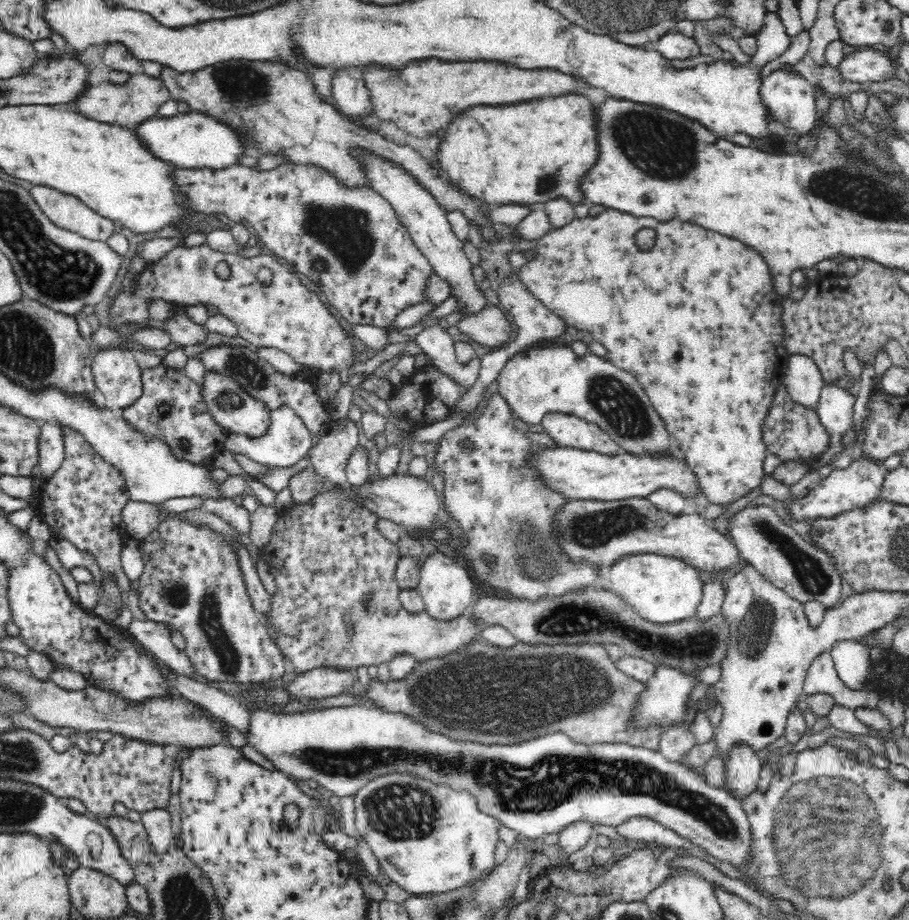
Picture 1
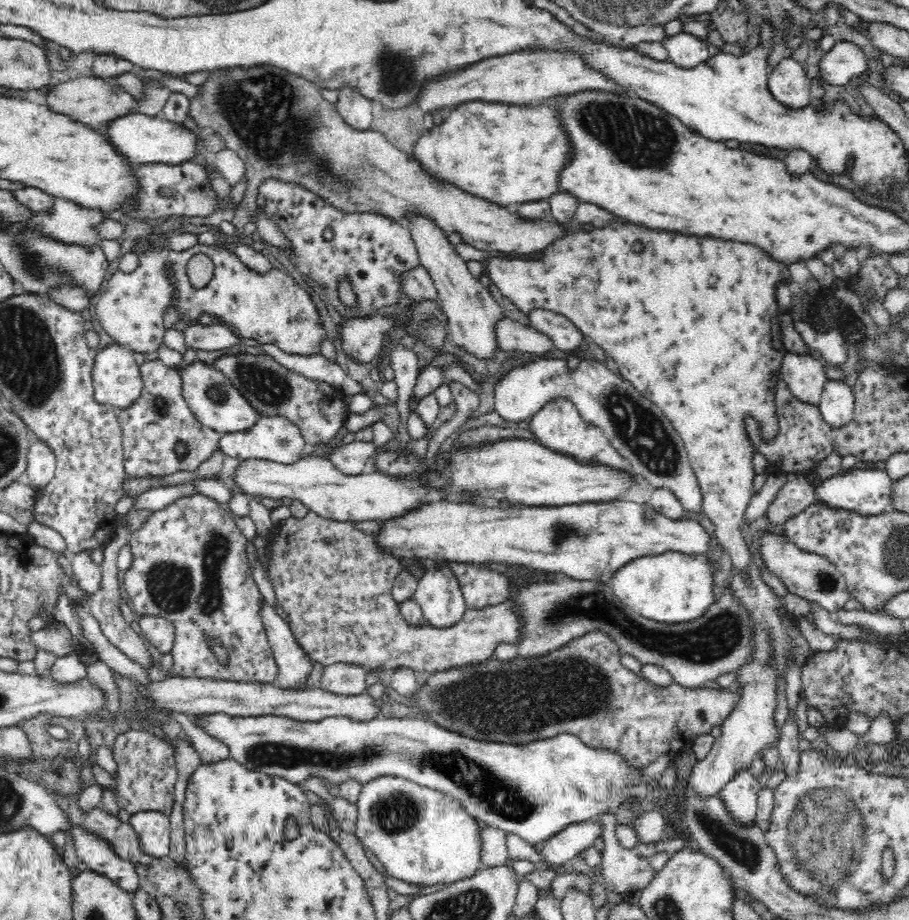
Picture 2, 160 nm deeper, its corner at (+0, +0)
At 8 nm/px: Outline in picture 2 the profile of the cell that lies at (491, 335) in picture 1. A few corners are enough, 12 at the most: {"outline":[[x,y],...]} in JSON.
{"outline":[[505,316],[494,323],[499,350],[540,358],[554,349],[548,335]]}

